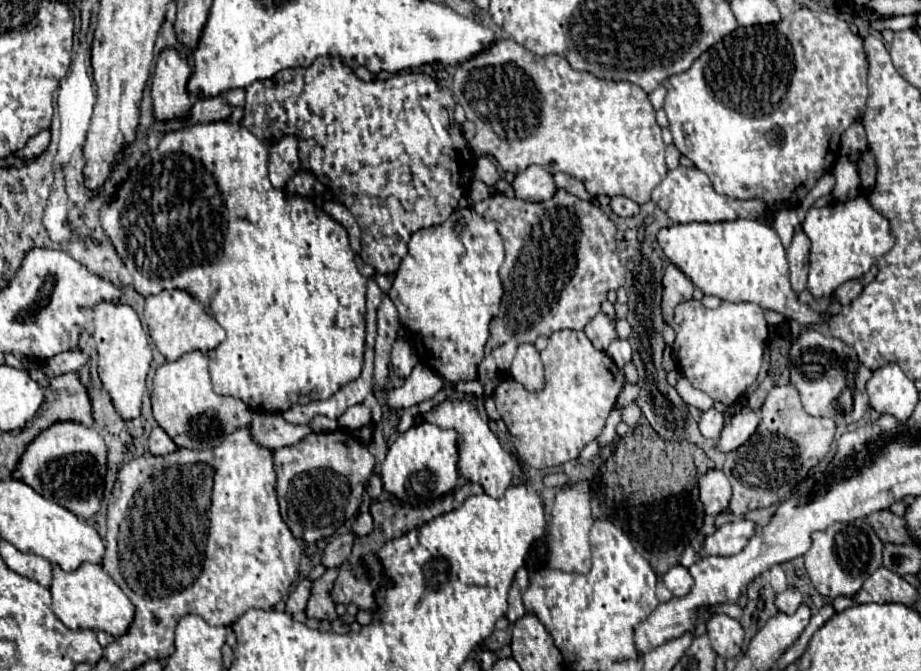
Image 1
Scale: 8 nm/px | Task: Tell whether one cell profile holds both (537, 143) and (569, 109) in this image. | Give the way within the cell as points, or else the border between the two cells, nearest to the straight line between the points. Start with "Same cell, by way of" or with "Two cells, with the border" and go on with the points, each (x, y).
Same cell, by way of (557, 127)

